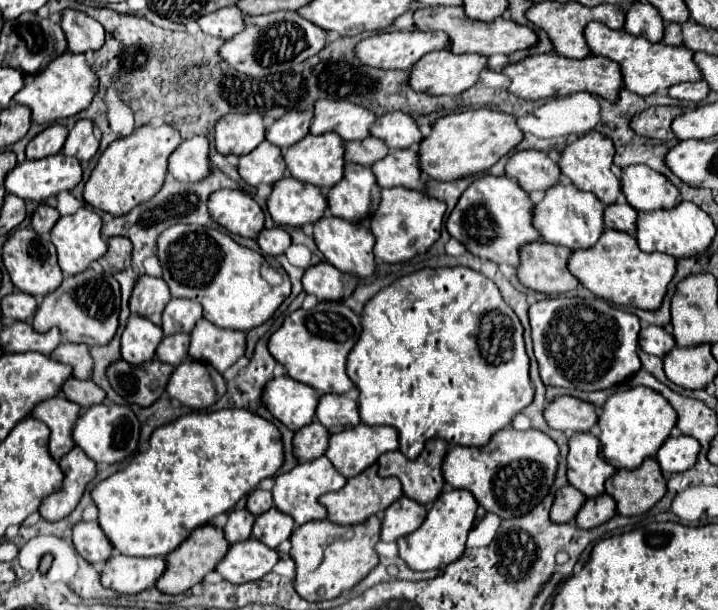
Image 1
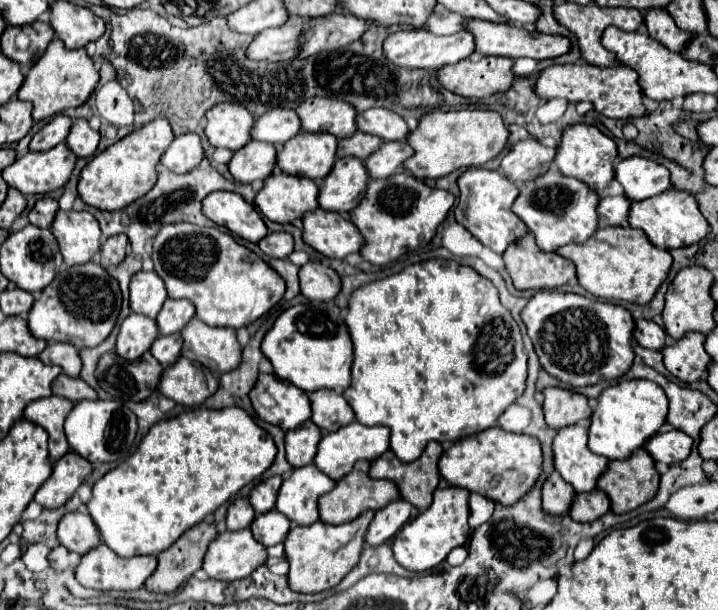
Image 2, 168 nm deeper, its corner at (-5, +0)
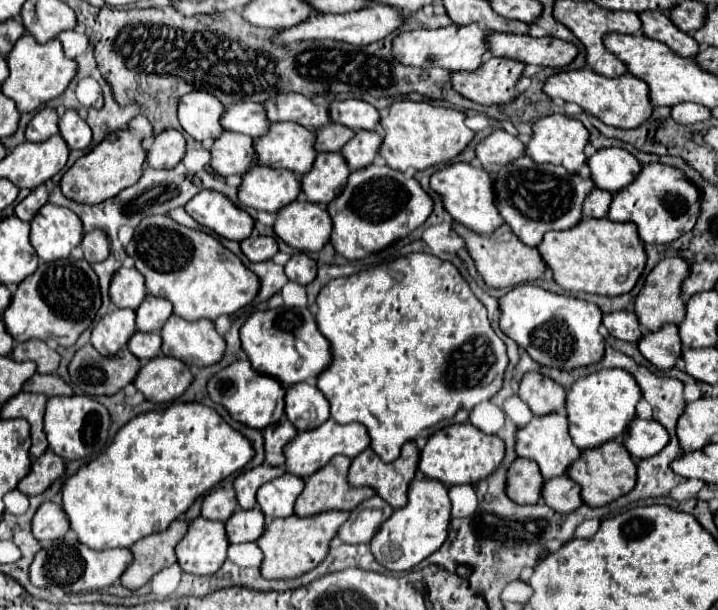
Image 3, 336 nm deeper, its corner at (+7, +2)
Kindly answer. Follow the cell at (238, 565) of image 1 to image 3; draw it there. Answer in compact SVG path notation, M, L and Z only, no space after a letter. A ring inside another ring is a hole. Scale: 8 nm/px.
M198 516L188 524L188 534L178 542L176 558L184 572L214 574L224 564L228 546L224 524Z

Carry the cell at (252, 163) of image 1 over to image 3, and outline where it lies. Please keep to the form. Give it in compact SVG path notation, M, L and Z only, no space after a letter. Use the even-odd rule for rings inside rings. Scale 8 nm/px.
M222 132L220 138L216 138L210 146L212 170L218 176L230 176L230 174L242 176L250 166L256 164L256 154L252 144L254 140L244 134Z

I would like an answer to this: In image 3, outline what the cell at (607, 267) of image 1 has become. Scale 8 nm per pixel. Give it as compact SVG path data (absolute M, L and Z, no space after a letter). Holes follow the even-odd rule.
M586 218L570 230L548 232L538 244L538 252L552 270L554 282L566 292L620 296L634 288L646 266L646 252L640 244L636 226L632 222L616 224L608 218Z

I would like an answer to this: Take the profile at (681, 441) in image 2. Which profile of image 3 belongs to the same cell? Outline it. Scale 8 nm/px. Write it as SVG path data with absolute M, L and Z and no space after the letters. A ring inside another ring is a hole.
M634 418L624 430L624 446L634 458L650 458L668 444L668 432L656 420Z

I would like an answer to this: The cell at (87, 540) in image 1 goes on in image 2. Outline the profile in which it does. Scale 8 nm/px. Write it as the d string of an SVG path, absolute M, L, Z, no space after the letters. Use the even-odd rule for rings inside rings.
M80 512L66 514L60 520L58 540L62 546L66 546L68 550L80 556L84 556L88 548L96 548L96 544L102 544L94 520L88 514L80 514Z

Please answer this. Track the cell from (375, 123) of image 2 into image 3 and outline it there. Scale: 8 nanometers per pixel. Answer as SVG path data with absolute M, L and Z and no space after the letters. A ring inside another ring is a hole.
M334 100L328 106L332 122L352 130L376 130L380 124L378 110L364 100Z

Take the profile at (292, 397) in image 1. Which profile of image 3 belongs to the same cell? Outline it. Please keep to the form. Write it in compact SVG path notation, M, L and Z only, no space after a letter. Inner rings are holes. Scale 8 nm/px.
M236 360L230 366L216 372L208 380L206 390L208 390L208 396L212 402L224 406L230 412L232 420L236 420L244 426L262 430L270 424L280 422L284 416L284 392L286 392L284 386L280 382L276 382L274 378L254 372L250 362L246 362L246 360Z

